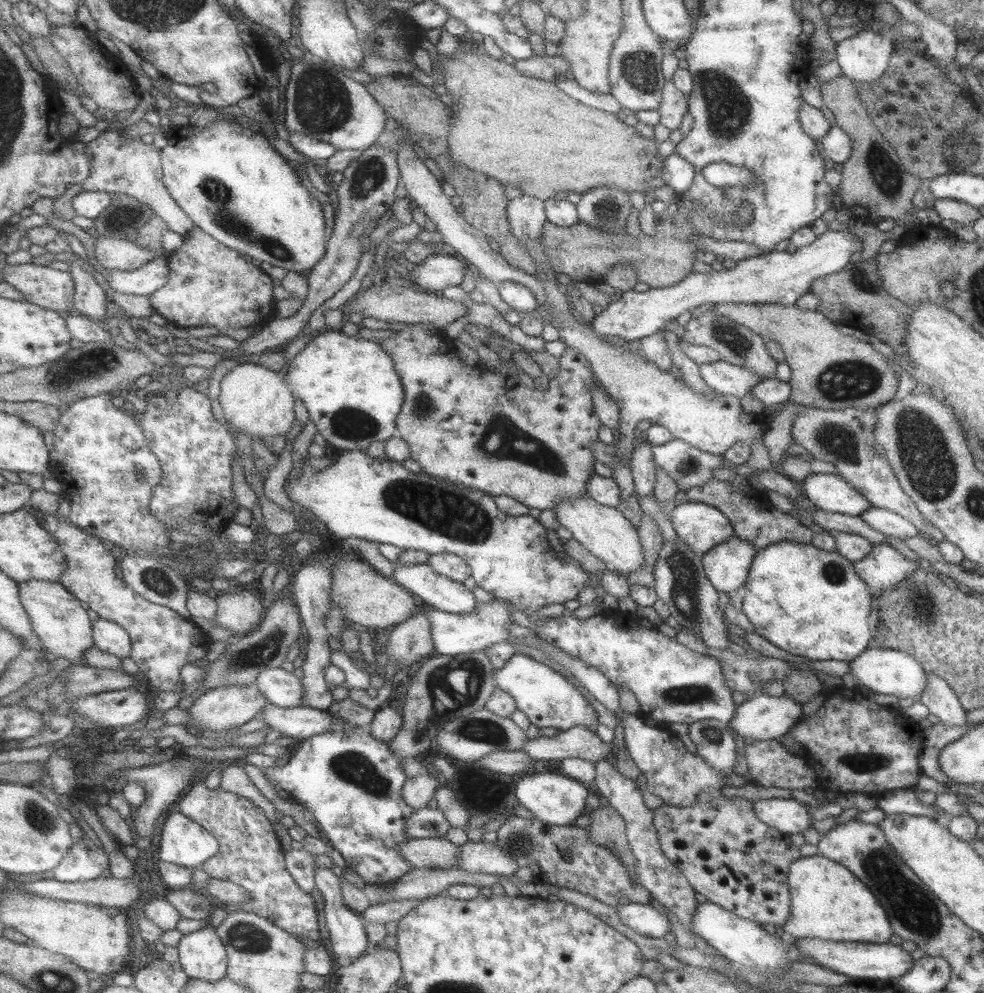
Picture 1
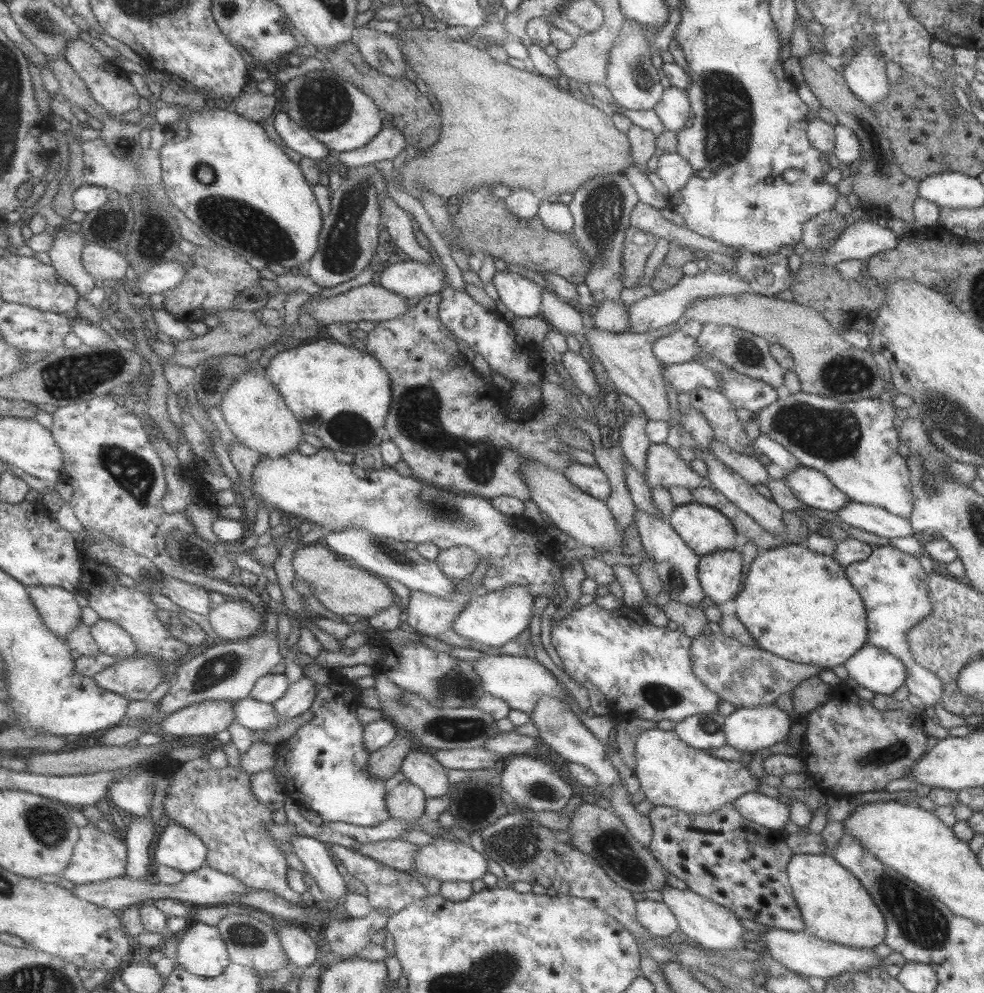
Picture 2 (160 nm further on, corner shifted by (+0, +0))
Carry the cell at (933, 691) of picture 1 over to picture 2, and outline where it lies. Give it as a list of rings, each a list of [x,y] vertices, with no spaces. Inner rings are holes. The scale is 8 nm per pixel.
[[[889,545],[873,546],[870,555],[864,560],[848,564],[844,568],[847,580],[859,593],[866,610],[866,643],[875,646],[901,660],[905,666],[905,687],[909,694],[921,700],[928,711],[939,704],[941,681],[933,673],[915,662],[909,652],[907,631],[921,618],[932,614],[932,603],[928,597],[928,574],[921,569],[916,556],[901,552]]]

